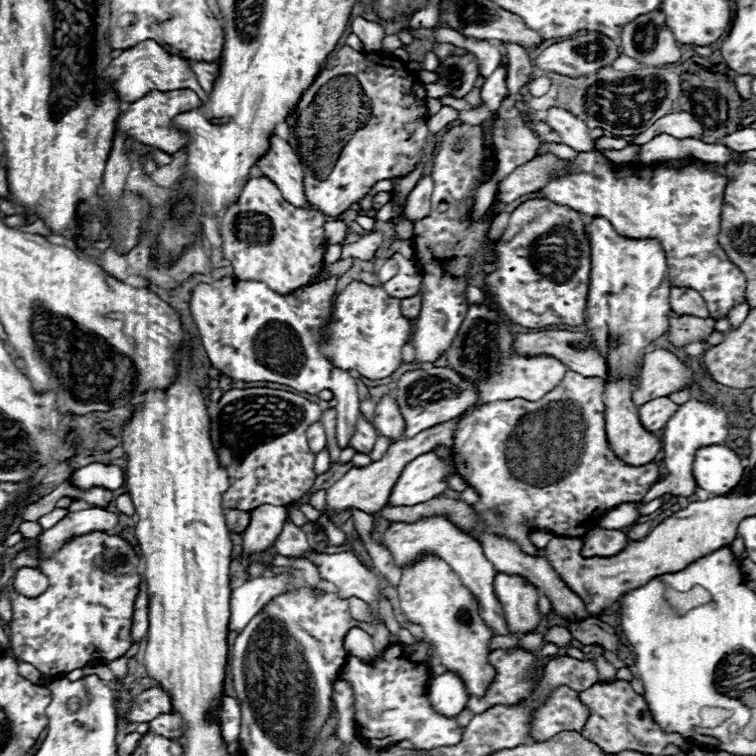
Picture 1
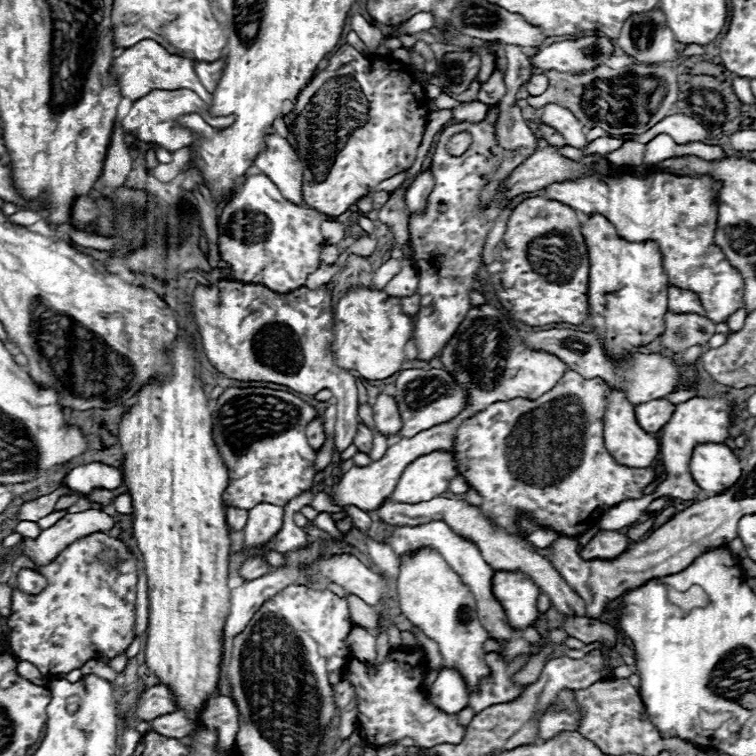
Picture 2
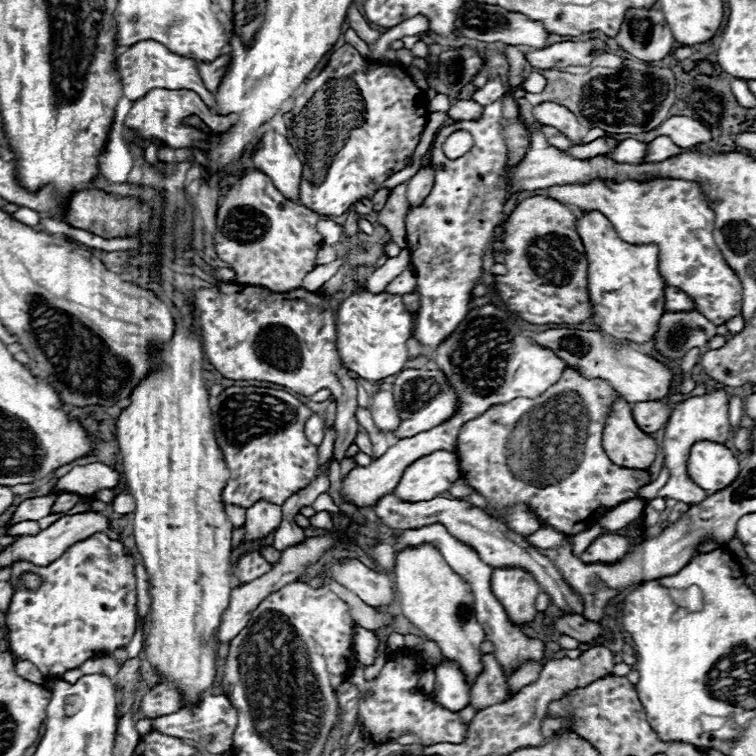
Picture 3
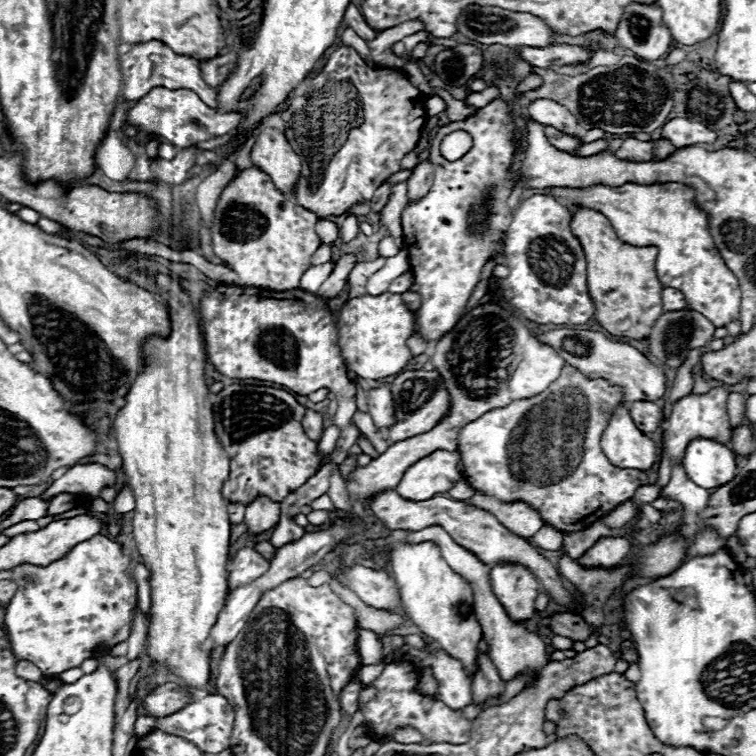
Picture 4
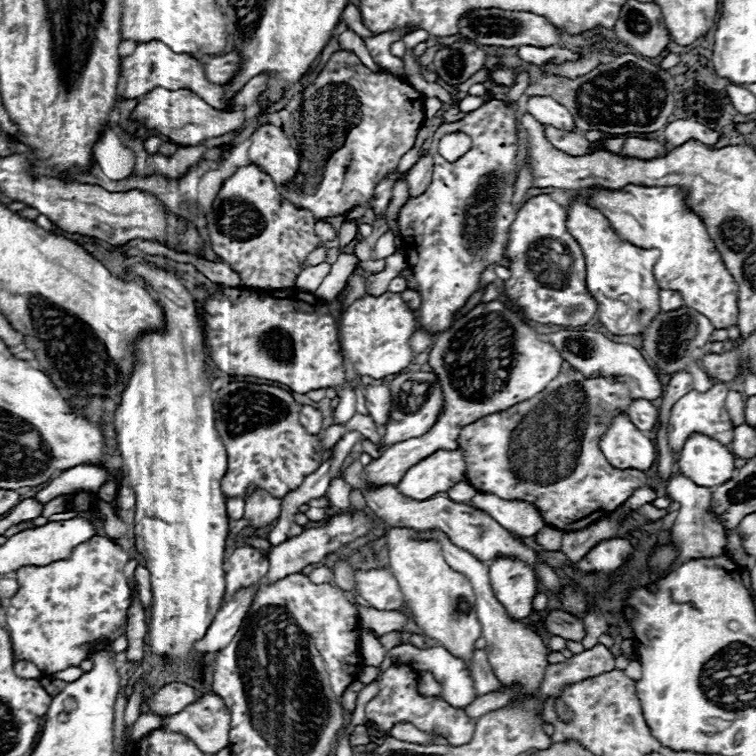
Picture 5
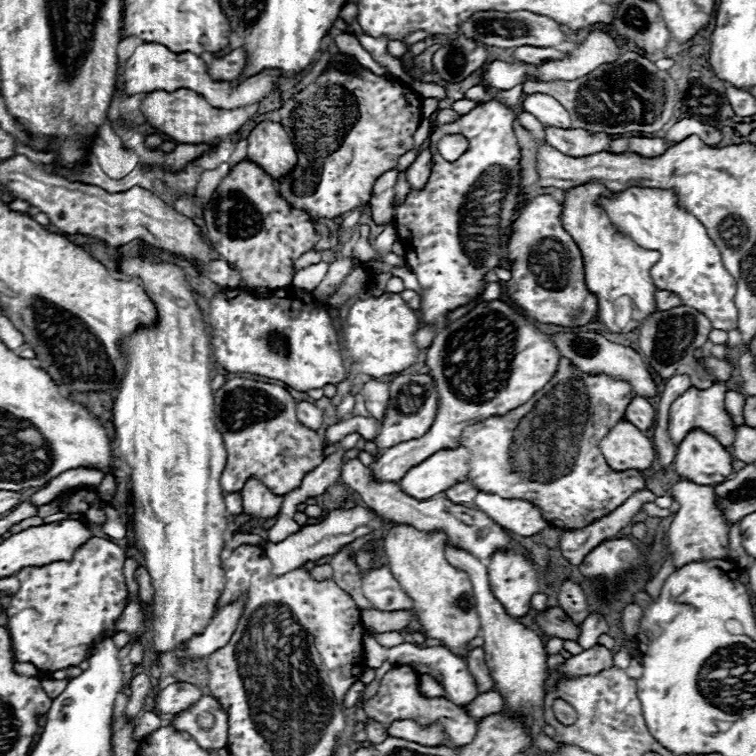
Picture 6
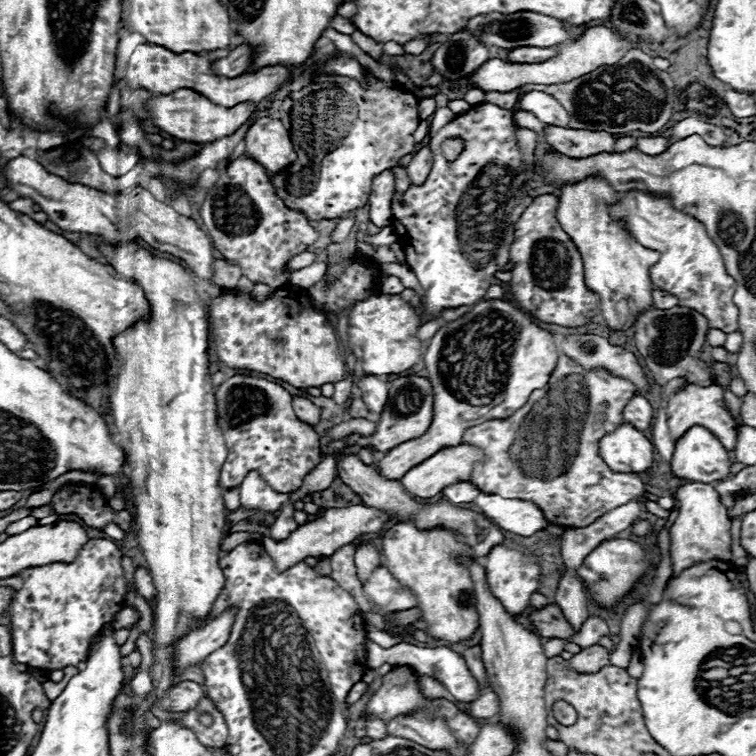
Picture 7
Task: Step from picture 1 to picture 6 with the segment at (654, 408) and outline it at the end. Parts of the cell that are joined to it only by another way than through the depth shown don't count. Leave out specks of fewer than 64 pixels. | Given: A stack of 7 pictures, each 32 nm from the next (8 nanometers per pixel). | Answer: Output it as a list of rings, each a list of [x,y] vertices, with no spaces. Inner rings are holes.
[[[636,396],[636,398],[630,400],[630,404],[628,404],[626,412],[624,412],[624,418],[626,418],[630,424],[634,424],[638,430],[646,432],[646,430],[650,430],[652,424],[654,424],[654,414],[656,414],[656,410],[652,408],[652,404],[650,404],[646,398]]]

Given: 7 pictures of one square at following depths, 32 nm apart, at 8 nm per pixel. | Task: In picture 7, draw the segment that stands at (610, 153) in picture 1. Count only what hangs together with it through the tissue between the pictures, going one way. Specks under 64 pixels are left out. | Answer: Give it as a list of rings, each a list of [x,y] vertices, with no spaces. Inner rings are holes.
[[[650,136],[650,138],[638,138],[638,150],[646,154],[660,154],[670,146],[670,140],[664,136]]]

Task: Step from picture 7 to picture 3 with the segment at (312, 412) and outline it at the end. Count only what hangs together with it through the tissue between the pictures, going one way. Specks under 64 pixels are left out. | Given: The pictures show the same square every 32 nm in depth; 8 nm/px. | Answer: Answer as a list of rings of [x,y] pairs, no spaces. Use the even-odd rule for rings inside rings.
[[[312,414],[306,424],[304,424],[304,430],[306,430],[306,436],[310,438],[312,444],[320,446],[322,438],[324,438],[324,418],[320,414]]]

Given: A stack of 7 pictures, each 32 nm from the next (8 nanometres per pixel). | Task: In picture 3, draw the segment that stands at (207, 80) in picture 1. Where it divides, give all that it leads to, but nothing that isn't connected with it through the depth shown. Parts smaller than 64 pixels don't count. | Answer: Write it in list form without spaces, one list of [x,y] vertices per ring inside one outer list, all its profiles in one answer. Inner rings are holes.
[[[226,54],[226,56],[220,56],[220,58],[212,60],[212,62],[200,62],[198,64],[200,78],[202,78],[202,82],[206,84],[208,90],[216,90],[218,88],[218,84],[222,82],[222,78],[224,78],[228,66],[230,66],[230,60],[232,60],[232,56]]]

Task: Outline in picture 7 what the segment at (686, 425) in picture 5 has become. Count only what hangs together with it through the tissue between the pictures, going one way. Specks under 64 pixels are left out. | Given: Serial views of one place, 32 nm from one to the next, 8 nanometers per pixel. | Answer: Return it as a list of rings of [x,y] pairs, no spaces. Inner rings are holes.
[[[686,384],[682,390],[670,394],[668,398],[668,406],[666,406],[666,414],[668,414],[668,428],[670,428],[670,436],[674,440],[678,440],[690,426],[694,424],[702,424],[704,428],[708,428],[726,450],[734,450],[736,446],[736,438],[738,438],[738,424],[734,422],[732,414],[726,408],[724,402],[724,392],[720,386],[712,384],[712,386],[698,386],[698,384]]]

